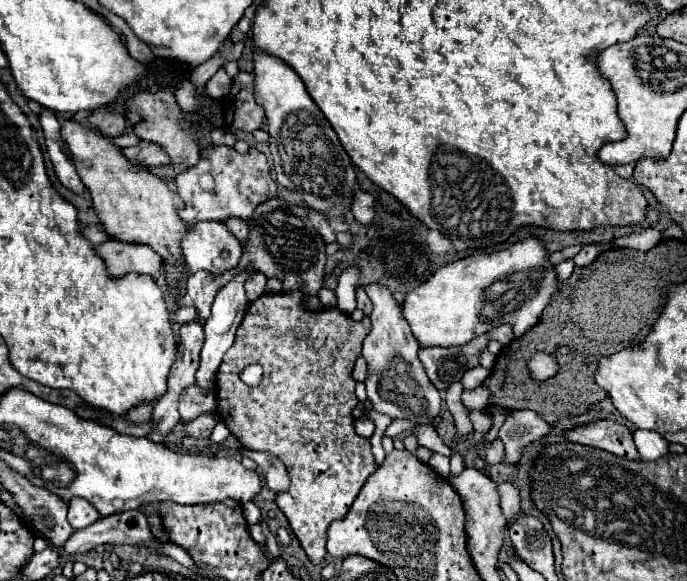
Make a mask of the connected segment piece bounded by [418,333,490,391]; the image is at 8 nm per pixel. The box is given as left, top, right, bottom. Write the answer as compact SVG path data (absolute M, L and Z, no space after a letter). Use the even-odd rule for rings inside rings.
M482 333L460 347L420 347L418 355L434 387L446 391L452 383L460 381L468 369L474 369L472 357L476 361L480 357L480 351L486 349L488 341L490 333ZM450 367L454 371L442 371Z

